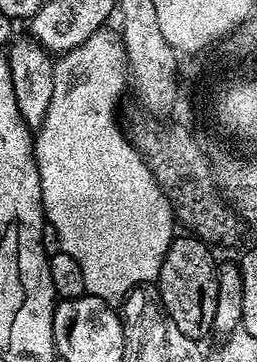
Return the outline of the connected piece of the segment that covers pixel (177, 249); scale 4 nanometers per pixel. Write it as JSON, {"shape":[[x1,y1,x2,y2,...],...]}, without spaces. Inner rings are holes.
{"shape":[[193,236,175,237,162,261,162,267,156,279,158,295,166,315,184,332,184,336,202,340,214,329,216,316,216,288,218,287,219,263,214,262,214,254,209,245]]}

